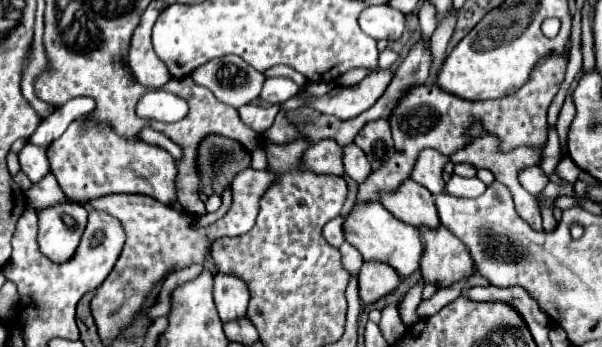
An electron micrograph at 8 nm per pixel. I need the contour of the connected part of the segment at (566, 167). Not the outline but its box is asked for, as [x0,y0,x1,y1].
[555,157,580,184]

